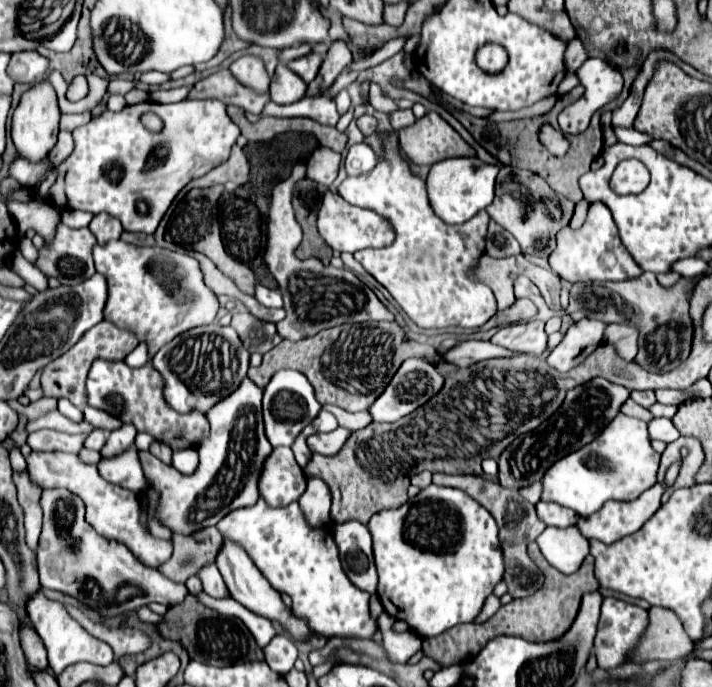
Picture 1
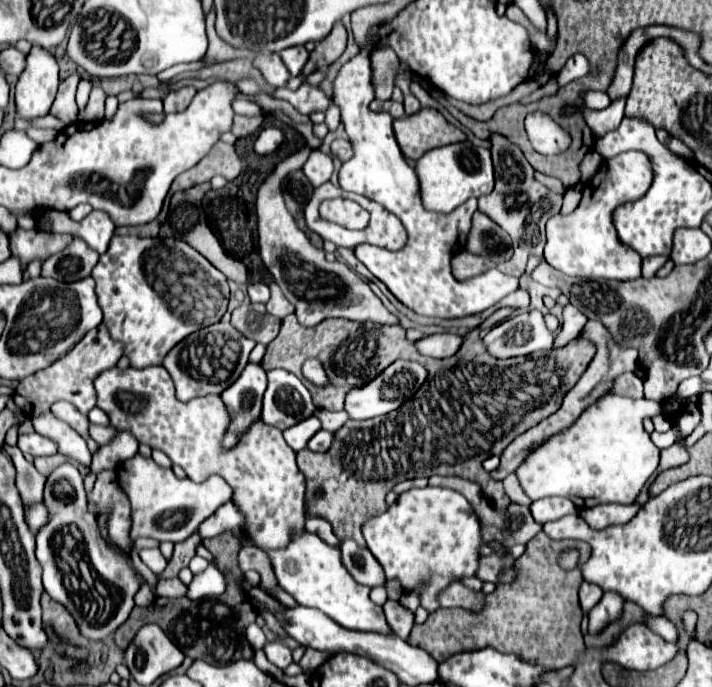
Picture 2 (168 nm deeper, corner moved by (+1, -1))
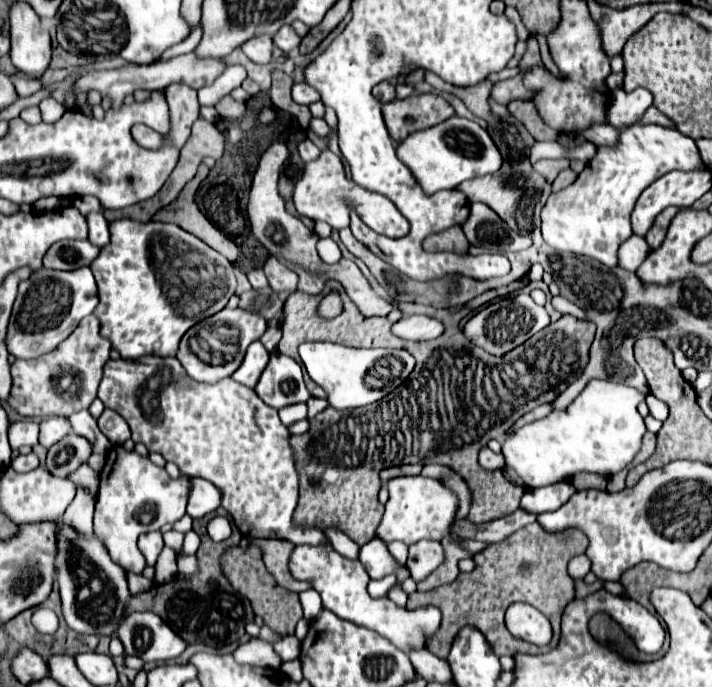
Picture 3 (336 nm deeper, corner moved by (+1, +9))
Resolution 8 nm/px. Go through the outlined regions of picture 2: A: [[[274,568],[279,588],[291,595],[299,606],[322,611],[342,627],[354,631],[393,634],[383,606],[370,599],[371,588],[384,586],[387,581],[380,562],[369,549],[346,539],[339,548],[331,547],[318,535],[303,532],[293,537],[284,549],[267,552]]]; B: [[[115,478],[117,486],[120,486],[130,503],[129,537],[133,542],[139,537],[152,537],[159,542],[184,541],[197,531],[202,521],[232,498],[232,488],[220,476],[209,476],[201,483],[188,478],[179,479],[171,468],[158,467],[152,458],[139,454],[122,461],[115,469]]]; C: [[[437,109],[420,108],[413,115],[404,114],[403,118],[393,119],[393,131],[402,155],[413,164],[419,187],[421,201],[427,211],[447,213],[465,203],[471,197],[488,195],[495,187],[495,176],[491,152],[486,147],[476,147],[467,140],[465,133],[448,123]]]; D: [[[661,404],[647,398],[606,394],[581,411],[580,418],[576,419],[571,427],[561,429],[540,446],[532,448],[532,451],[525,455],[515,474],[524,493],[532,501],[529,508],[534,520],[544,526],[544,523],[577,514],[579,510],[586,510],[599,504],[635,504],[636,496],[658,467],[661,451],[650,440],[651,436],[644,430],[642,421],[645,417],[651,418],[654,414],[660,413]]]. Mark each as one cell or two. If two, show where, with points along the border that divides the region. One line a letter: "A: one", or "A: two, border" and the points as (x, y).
A: two, border (339, 548), (341, 560), (349, 574), (358, 582), (370, 588)
B: one
C: two, border (466, 140), (430, 148), (412, 163)
D: two, border (532, 501), (544, 496), (564, 496), (569, 498), (578, 510)

